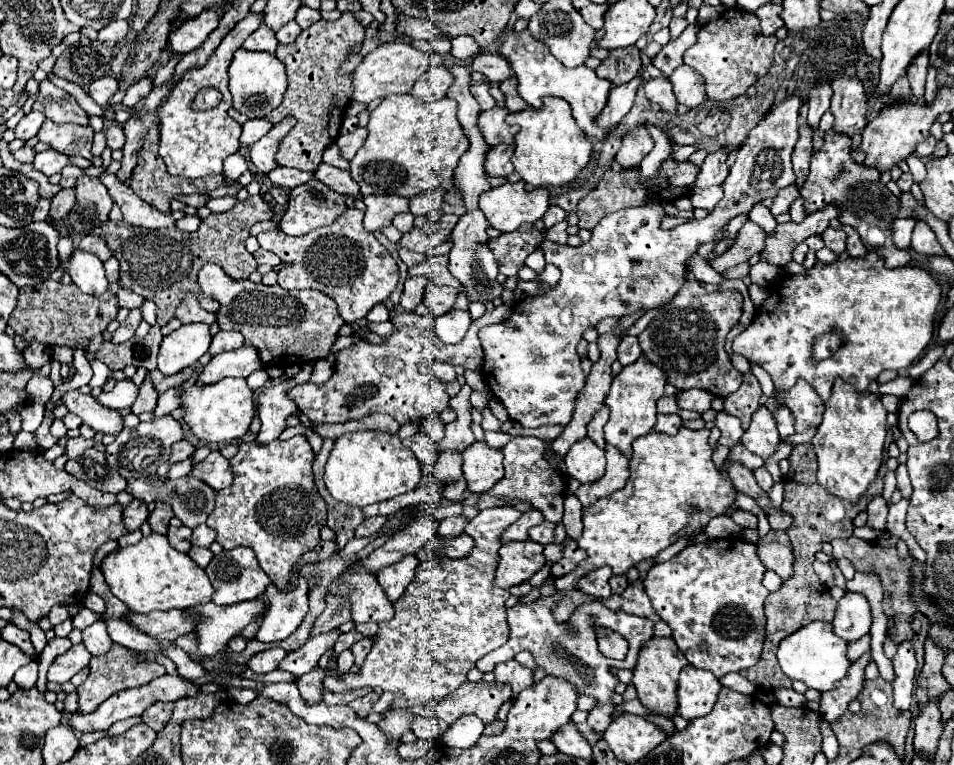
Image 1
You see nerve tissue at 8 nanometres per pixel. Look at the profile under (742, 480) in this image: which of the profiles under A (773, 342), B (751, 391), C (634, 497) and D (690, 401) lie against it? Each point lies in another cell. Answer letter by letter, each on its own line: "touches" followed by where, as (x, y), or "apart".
A: apart
B: apart
C: touches (730, 478)
D: apart

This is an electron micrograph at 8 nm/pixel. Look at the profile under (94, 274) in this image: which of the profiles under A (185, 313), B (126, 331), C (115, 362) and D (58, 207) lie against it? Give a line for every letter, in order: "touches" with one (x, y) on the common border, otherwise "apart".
A: apart
B: apart
C: apart
D: apart

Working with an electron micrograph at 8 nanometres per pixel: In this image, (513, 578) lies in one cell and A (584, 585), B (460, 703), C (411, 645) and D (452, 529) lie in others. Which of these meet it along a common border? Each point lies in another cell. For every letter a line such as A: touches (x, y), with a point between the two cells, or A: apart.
A: apart
B: apart
C: touches (495, 569)
D: apart

